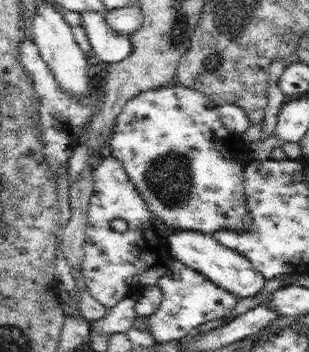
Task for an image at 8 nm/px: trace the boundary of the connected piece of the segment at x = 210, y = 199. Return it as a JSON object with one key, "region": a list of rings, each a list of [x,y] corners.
{"region":[[[175,82],[172,88],[163,86],[139,93],[121,109],[109,144],[112,157],[123,165],[135,189],[147,203],[153,219],[160,219],[172,233],[195,230],[214,233],[219,229],[246,231],[250,227],[244,172],[253,160],[249,145],[241,133],[233,133],[220,119],[218,106],[202,92]]]}

